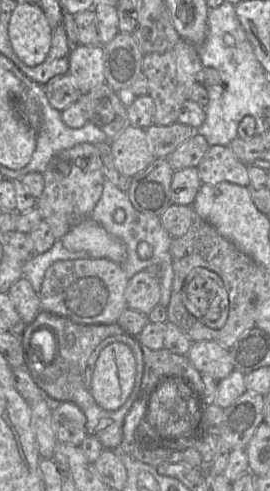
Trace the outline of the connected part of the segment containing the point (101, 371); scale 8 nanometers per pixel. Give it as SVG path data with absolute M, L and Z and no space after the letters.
M42 309L42 310L41 310L41 311L40 311L40 312L39 312L39 313L38 313L38 315L37 315L37 317L36 317L36 318L35 318L35 320L34 320L34 321L33 321L33 322L32 322L32 323L30 323L30 324L29 324L29 326L32 326L32 327L34 327L34 331L37 331L37 330L39 330L39 329L45 329L45 331L48 331L48 332L50 332L50 333L51 333L51 335L52 335L52 336L53 336L53 340L54 340L54 343L55 343L55 349L54 349L54 348L53 348L53 346L52 346L52 343L51 343L51 342L50 342L50 339L49 339L49 337L48 337L48 335L47 335L47 334L46 334L46 333L45 333L45 332L44 332L44 334L45 334L45 336L46 336L46 338L39 338L39 343L38 343L38 344L37 344L37 345L35 345L35 346L32 346L32 344L31 344L31 350L28 350L28 351L27 351L27 354L26 354L26 352L25 352L25 348L24 348L24 345L23 345L23 349L24 349L24 353L25 353L25 367L26 367L26 368L27 368L27 370L28 370L28 371L29 371L29 372L30 372L30 374L31 374L31 375L32 375L32 377L33 377L33 379L34 379L34 381L35 381L35 382L36 382L36 384L37 384L37 385L38 385L38 387L39 387L39 388L41 388L41 389L42 389L42 390L43 390L43 391L44 391L44 392L45 392L45 394L46 394L46 395L47 395L47 396L48 396L48 397L49 397L49 398L51 398L51 399L54 399L54 400L71 400L71 401L73 401L73 402L74 402L74 403L75 403L75 404L76 404L76 405L77 405L77 406L79 406L79 407L80 407L80 409L81 409L81 410L82 410L82 411L83 411L83 413L84 413L84 415L85 415L85 417L86 417L86 430L87 430L87 433L88 433L88 435L91 435L91 436L94 436L94 437L96 437L96 438L97 438L97 439L98 439L98 440L99 440L99 441L100 441L100 442L101 442L101 443L102 443L102 444L103 444L103 446L104 446L104 448L106 448L106 449L110 449L110 450L114 450L114 449L117 449L117 448L118 448L118 447L119 447L119 446L120 446L120 444L121 444L121 442L122 442L122 439L123 439L123 423L124 423L124 419L125 419L125 416L126 416L126 415L127 415L127 413L128 413L128 411L129 411L129 410L130 410L130 408L131 408L131 407L132 407L132 405L133 405L133 403L134 403L134 402L135 402L135 400L136 400L136 398L137 398L137 397L138 397L138 395L139 395L139 391L140 391L140 386L141 386L141 382L142 382L142 378L143 378L143 372L144 372L144 362L143 362L143 352L142 352L142 346L141 346L141 344L140 344L140 343L139 343L139 341L138 341L138 340L137 340L137 337L136 337L136 336L131 336L131 335L129 335L129 334L127 334L127 333L126 333L126 332L125 332L125 331L124 331L124 330L123 330L123 329L122 329L122 328L121 328L121 327L120 327L120 325L119 325L119 324L118 324L118 323L112 323L112 324L80 324L80 323L77 323L77 322L74 322L74 321L72 321L72 320L70 320L70 319L67 319L67 318L65 318L65 317L63 317L63 316L60 316L60 315L57 315L57 314L54 314L54 313L51 313L51 312L48 312L48 311L46 311L46 310L43 310L43 309Z

